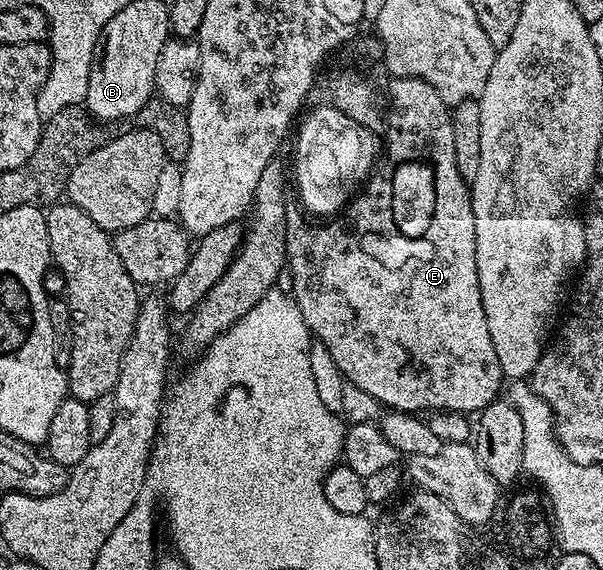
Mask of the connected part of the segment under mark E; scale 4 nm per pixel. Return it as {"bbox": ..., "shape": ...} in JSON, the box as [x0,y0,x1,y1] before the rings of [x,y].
{"bbox":[286,77,505,414],"shape":[[[391,77],[387,85],[387,109],[385,105],[385,134],[387,133],[387,154],[382,154],[381,160],[374,166],[373,172],[366,178],[365,184],[361,191],[356,192],[350,198],[349,204],[334,219],[328,220],[328,225],[319,225],[314,229],[311,225],[306,225],[301,218],[292,216],[287,226],[287,263],[286,268],[291,269],[291,286],[290,292],[295,298],[295,305],[301,311],[301,315],[305,319],[308,329],[311,330],[312,338],[318,344],[324,345],[329,351],[329,355],[333,355],[333,363],[337,363],[337,367],[343,372],[344,378],[352,386],[356,385],[363,393],[368,393],[375,401],[381,401],[387,405],[390,410],[401,413],[422,414],[422,409],[426,411],[438,411],[441,409],[452,409],[458,413],[474,414],[476,411],[490,405],[492,401],[500,396],[501,390],[505,385],[505,378],[501,371],[501,363],[497,363],[497,351],[493,351],[493,335],[489,335],[489,323],[485,323],[485,307],[481,303],[481,283],[477,275],[477,239],[475,238],[475,224],[473,223],[473,207],[471,206],[471,190],[468,182],[461,179],[461,175],[457,171],[457,158],[453,156],[453,123],[451,122],[451,109],[441,99],[441,95],[437,95],[437,91],[433,87],[429,87],[429,83],[425,83],[416,77]]]}

